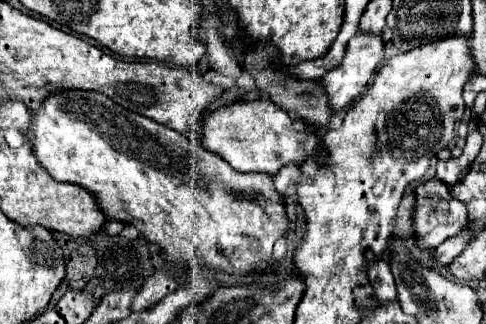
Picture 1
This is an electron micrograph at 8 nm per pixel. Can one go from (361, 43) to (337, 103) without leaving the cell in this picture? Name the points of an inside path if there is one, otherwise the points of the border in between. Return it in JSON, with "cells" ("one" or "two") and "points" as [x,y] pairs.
{"cells":"one","points":[[354,48],[341,97]]}

